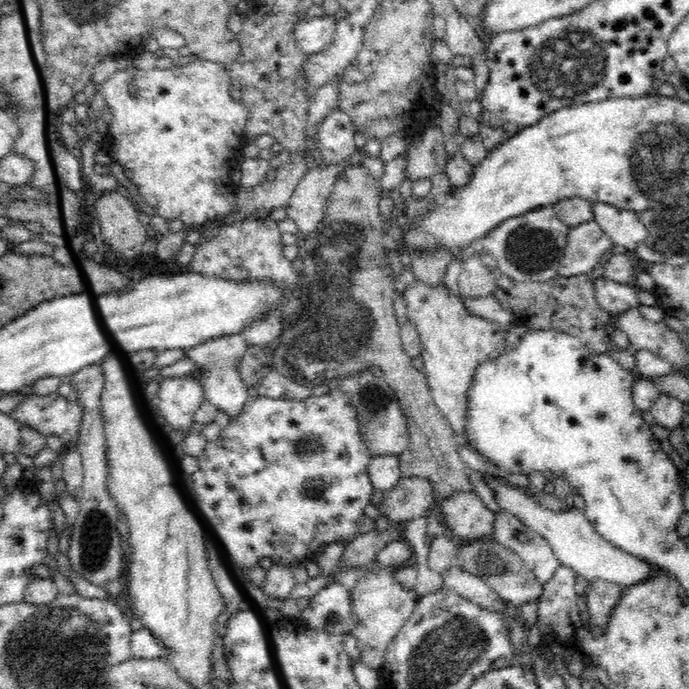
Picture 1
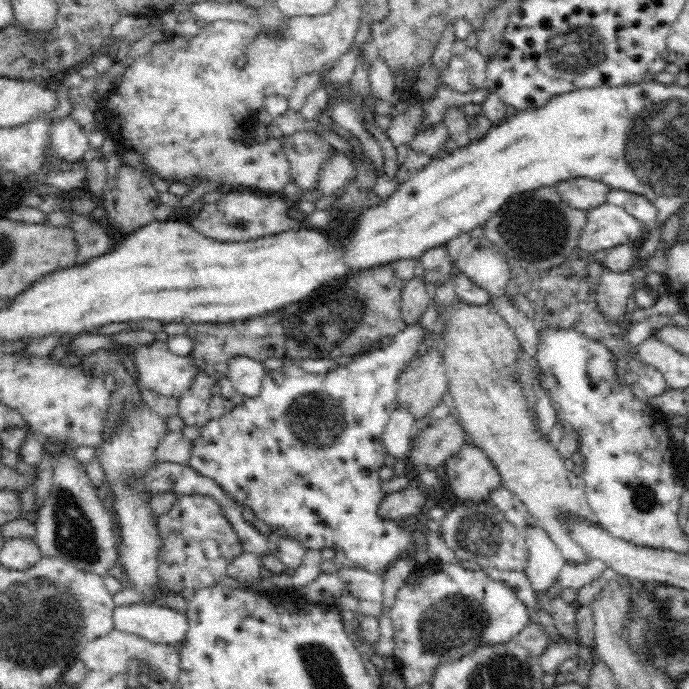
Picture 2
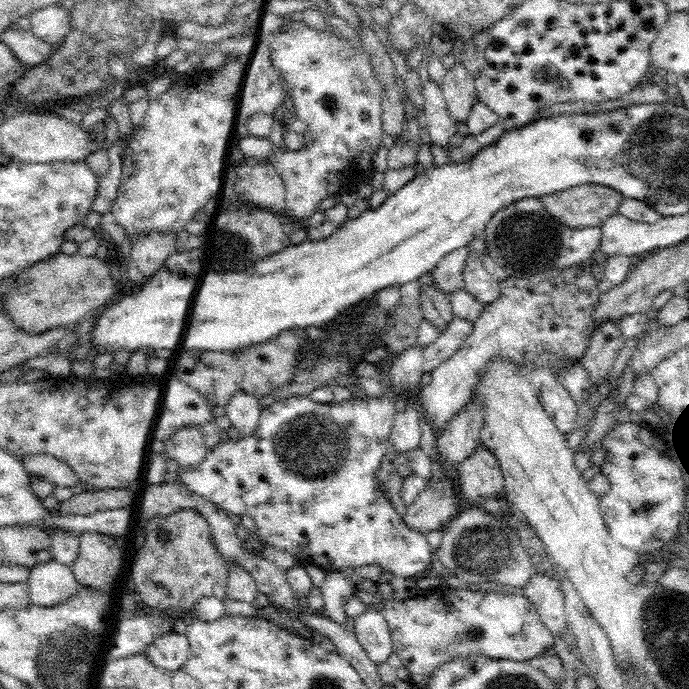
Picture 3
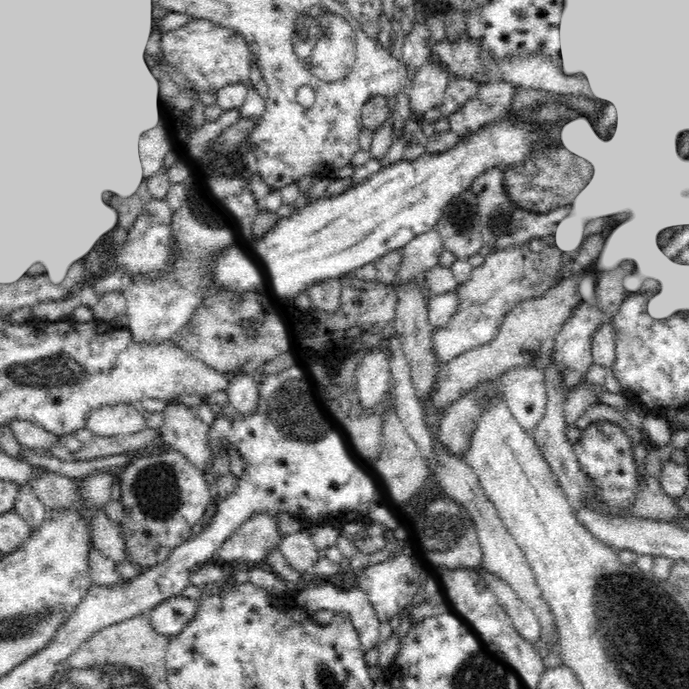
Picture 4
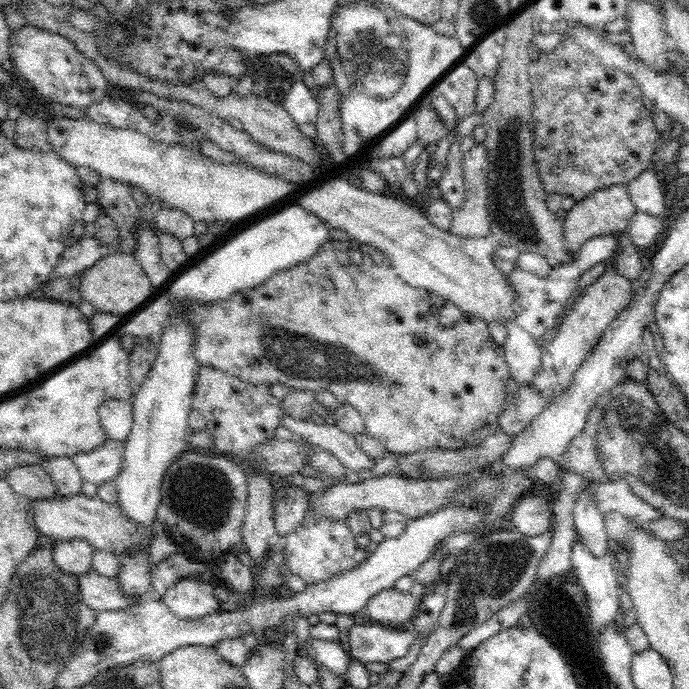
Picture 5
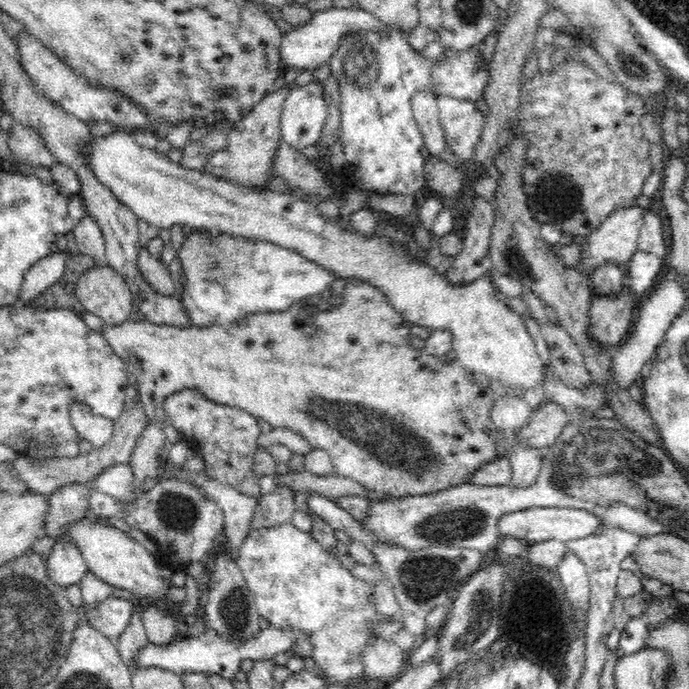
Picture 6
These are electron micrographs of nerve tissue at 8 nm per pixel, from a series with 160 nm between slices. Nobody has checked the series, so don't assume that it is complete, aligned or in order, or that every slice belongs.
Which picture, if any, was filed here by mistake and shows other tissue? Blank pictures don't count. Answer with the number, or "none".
none

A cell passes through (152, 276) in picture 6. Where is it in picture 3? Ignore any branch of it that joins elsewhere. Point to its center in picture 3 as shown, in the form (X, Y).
(150, 254)

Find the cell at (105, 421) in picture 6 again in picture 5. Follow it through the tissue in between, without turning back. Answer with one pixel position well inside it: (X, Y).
(116, 417)

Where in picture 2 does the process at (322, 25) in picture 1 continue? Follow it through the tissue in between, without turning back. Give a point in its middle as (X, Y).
(303, 0)

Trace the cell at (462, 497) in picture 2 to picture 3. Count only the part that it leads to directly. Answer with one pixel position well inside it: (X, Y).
(480, 476)

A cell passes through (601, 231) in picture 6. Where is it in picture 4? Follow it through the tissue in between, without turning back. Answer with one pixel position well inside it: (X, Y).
(510, 277)

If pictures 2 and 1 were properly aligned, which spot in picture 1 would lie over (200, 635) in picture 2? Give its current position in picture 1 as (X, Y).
(229, 658)

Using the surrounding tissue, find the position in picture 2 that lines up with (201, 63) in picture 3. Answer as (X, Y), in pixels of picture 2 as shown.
(189, 31)

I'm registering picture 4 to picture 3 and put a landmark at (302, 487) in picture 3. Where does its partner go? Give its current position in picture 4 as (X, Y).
(292, 448)

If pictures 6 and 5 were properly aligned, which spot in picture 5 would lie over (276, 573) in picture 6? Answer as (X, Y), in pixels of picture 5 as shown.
(312, 539)

